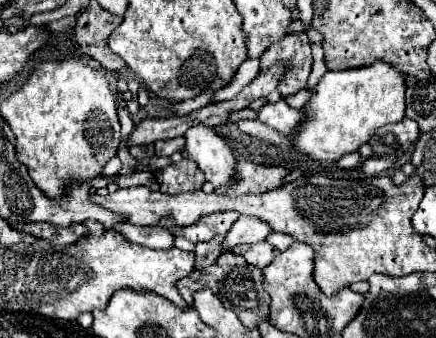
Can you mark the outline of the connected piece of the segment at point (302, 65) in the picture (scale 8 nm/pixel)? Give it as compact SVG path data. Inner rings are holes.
M294 33L280 39L278 43L272 43L262 55L262 67L272 65L276 59L288 61L288 71L278 83L278 91L282 93L282 97L306 89L312 67L312 51L308 37L304 33Z

